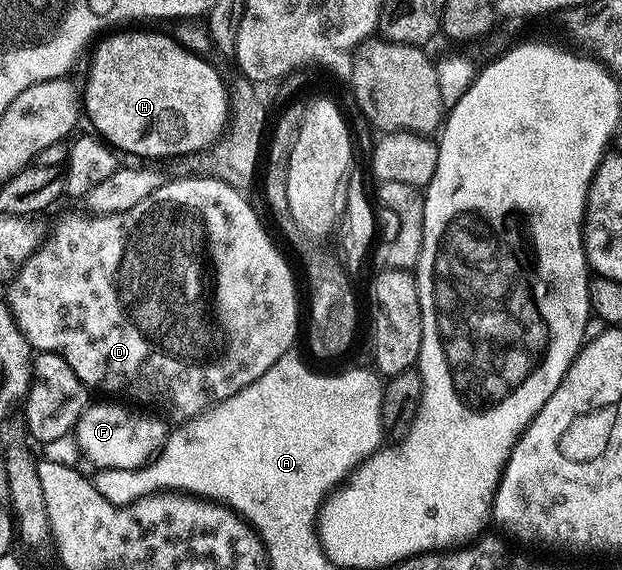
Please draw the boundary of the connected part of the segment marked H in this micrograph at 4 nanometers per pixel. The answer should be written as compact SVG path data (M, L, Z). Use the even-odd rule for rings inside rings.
M135 29L116 30L111 33L116 35L108 34L94 44L91 76L87 79L87 88L84 86L81 91L81 107L86 122L88 119L95 126L94 134L116 152L136 155L139 161L199 155L213 148L223 139L231 113L225 79L223 81L213 64L206 63L202 54L184 48L174 34L131 30Z

